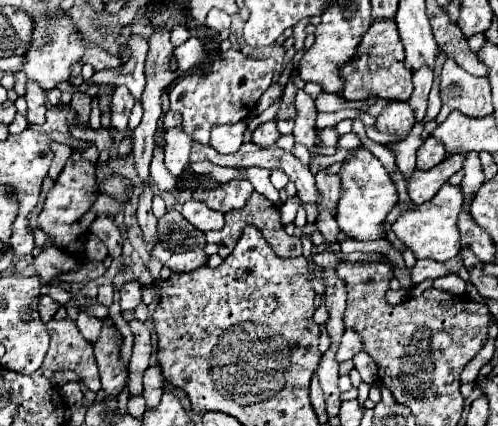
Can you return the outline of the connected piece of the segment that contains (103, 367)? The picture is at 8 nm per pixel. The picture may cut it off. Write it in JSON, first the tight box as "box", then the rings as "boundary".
{"box":[94,324,126,396],"boundary":[[[104,324],[100,338],[94,344],[94,356],[100,368],[100,378],[102,378],[102,388],[108,396],[116,396],[120,394],[124,382],[126,382],[126,368],[122,368],[120,364],[120,346],[116,342],[114,332],[108,328],[108,324]]]}

